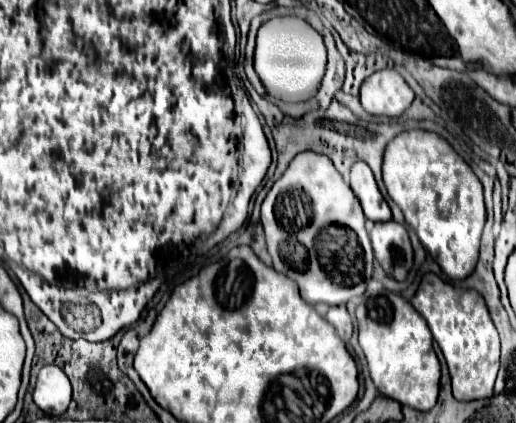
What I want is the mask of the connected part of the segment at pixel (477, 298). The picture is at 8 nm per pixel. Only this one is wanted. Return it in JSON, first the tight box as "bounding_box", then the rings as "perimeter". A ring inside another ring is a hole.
{"bounding_box":[412,272,500,402],"perimeter":[[[428,272],[422,276],[412,306],[424,316],[434,340],[444,352],[452,376],[454,398],[464,402],[490,398],[494,394],[494,380],[500,366],[500,340],[484,298],[472,288],[456,288]]]}

